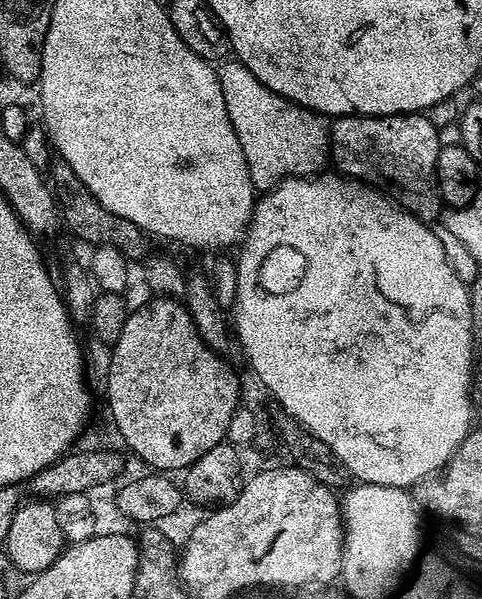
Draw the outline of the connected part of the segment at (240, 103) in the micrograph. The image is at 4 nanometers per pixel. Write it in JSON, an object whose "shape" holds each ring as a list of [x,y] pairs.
{"shape":[[[226,60],[217,67],[220,88],[224,92],[224,104],[228,108],[228,116],[236,128],[236,136],[240,140],[240,148],[244,148],[244,160],[248,160],[248,172],[254,181],[255,191],[265,192],[271,186],[277,186],[284,178],[298,176],[303,173],[305,166],[327,165],[330,153],[330,127],[325,117],[315,111],[297,106],[272,93],[248,68],[237,60]]]}

